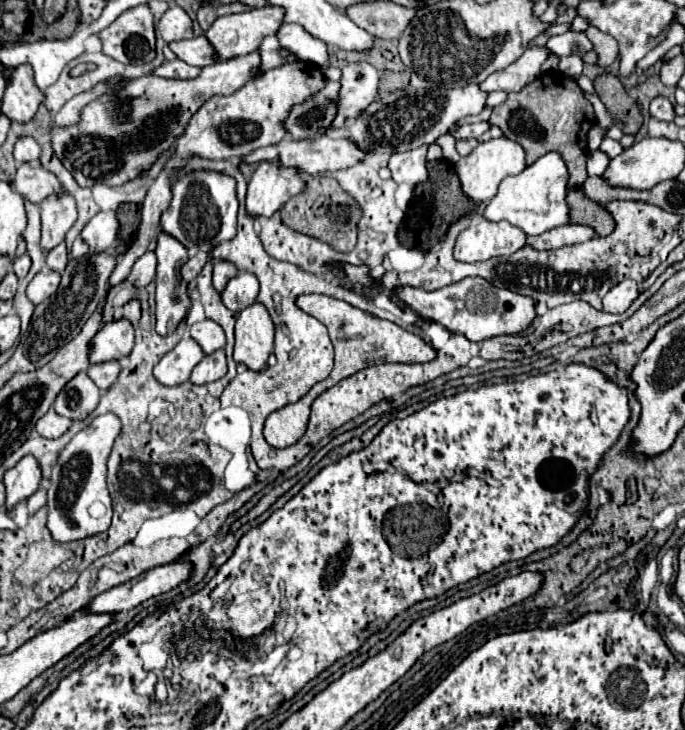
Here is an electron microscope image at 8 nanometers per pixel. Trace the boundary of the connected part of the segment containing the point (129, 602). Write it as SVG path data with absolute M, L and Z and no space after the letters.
M187 558L175 560L171 564L163 564L159 568L151 568L151 572L143 572L143 576L137 576L135 580L129 580L127 584L119 584L103 594L99 594L89 604L89 612L105 614L105 612L123 612L131 610L137 604L165 594L173 590L175 586L187 582L191 578L193 564Z

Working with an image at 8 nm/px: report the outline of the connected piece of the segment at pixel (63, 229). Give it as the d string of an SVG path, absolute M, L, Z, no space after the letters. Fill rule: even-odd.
M69 194L47 198L41 204L41 250L47 254L55 244L61 244L75 220L75 200Z

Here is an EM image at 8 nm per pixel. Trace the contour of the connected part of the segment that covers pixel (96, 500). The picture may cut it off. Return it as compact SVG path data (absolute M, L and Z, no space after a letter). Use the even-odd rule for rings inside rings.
M103 414L77 432L61 450L47 490L47 530L57 542L75 542L105 532L111 526L113 502L107 490L107 458L115 438L121 432L121 420L115 414Z

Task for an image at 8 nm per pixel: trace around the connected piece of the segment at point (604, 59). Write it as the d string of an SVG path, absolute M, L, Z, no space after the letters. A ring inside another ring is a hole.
M589 26L585 30L585 34L589 36L589 40L595 46L595 52L597 52L599 58L597 61L598 67L606 68L618 58L619 46L617 46L617 40L613 36L607 36L605 32L599 32L599 28L595 28L595 26Z

